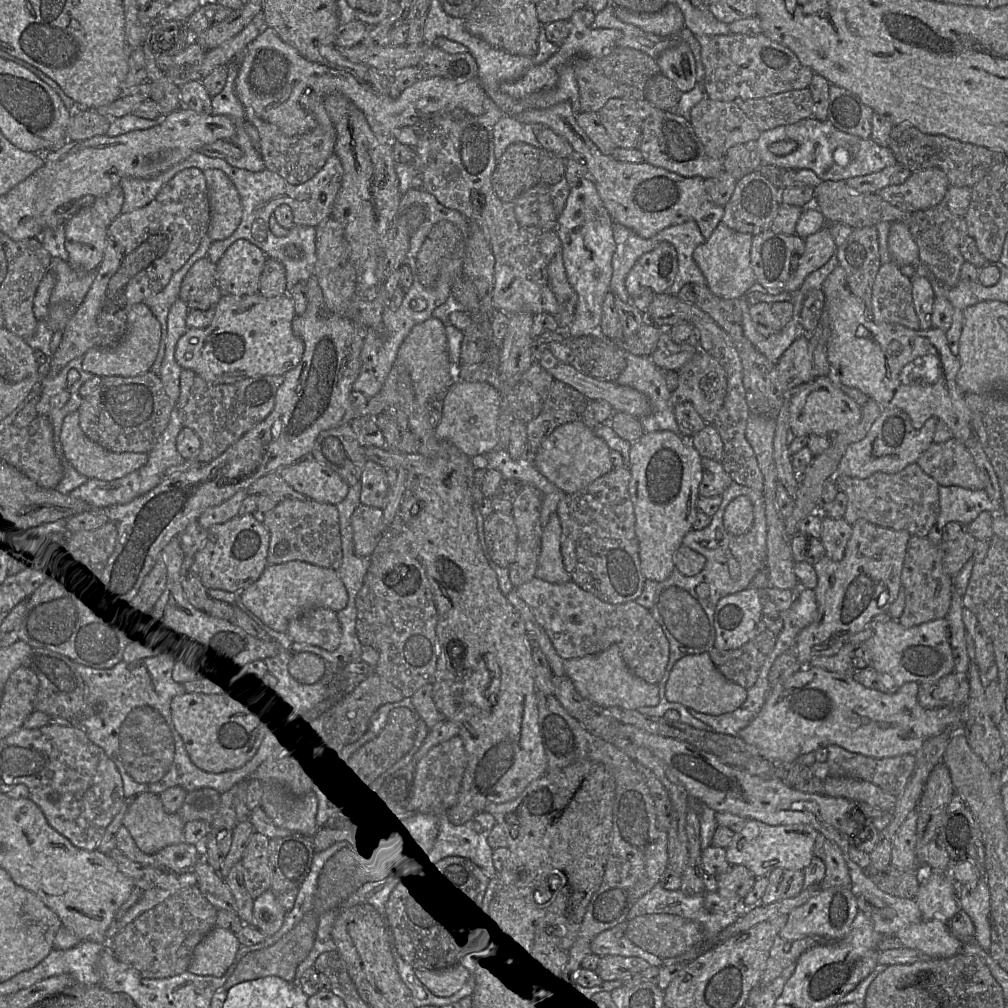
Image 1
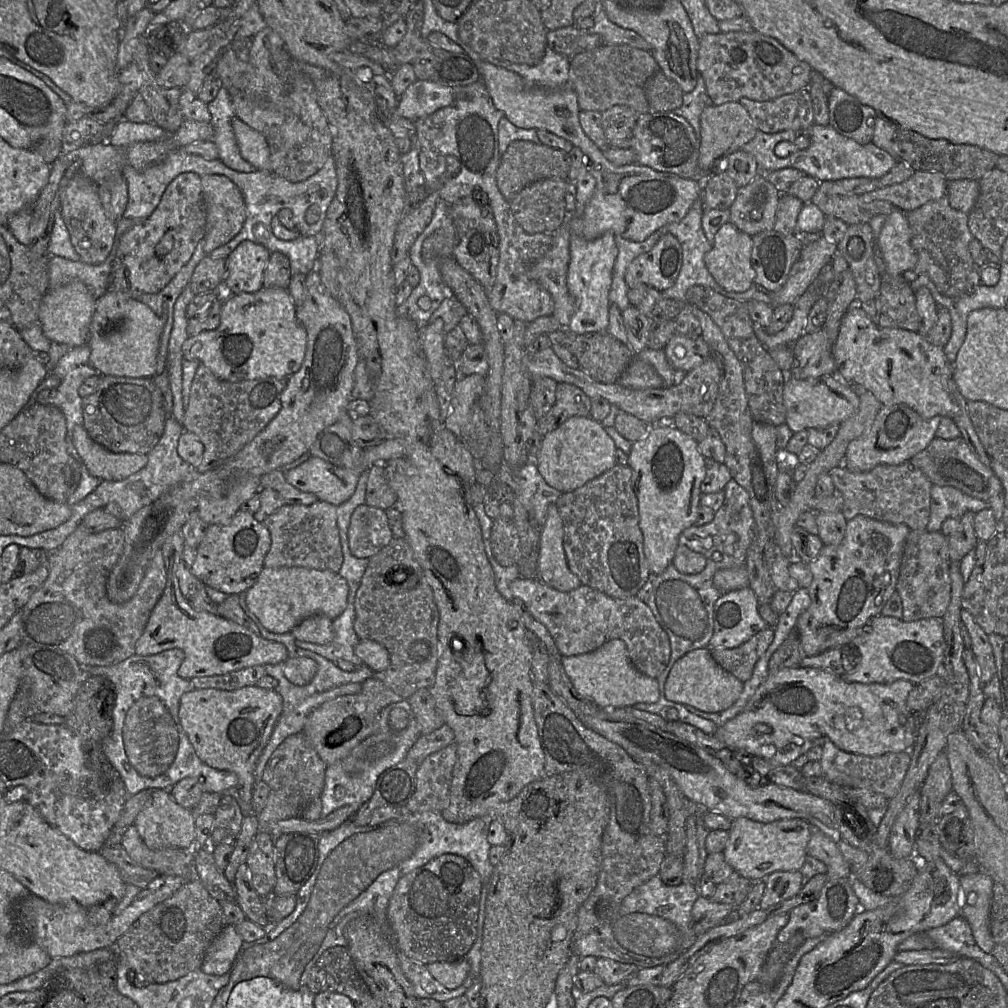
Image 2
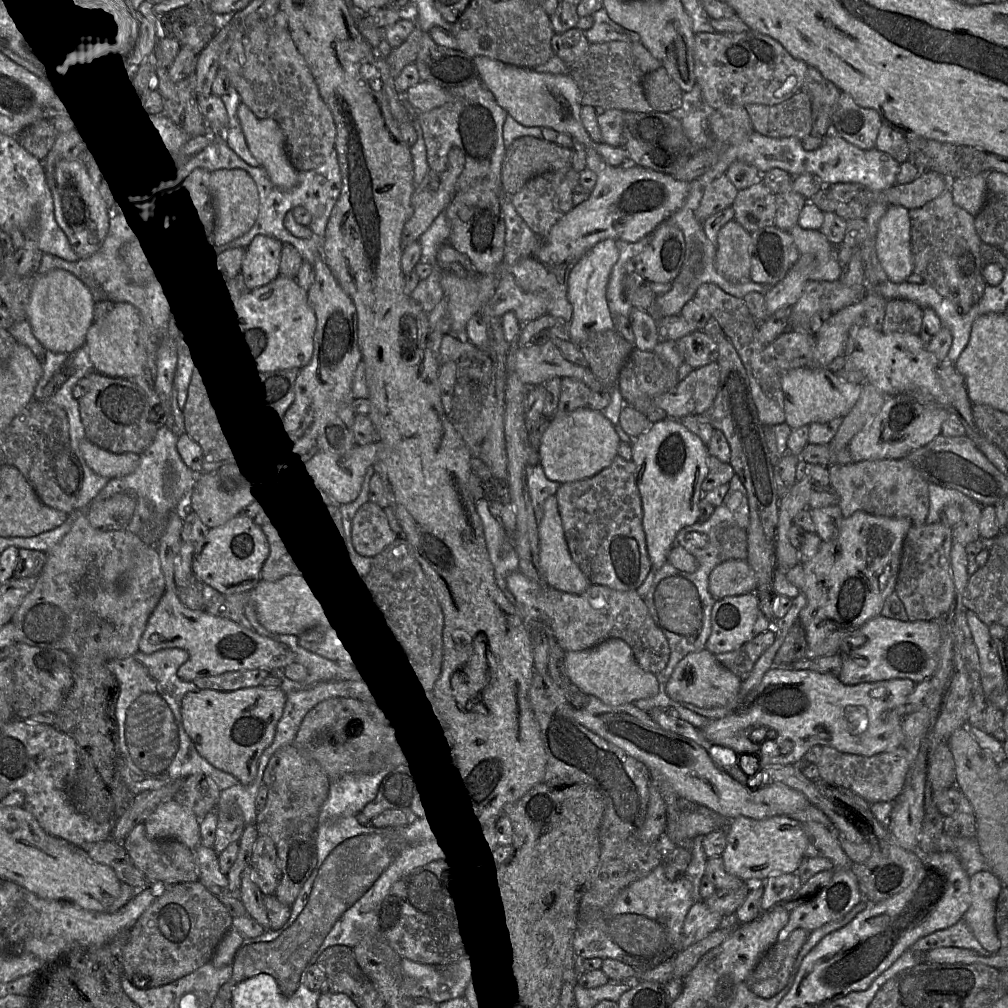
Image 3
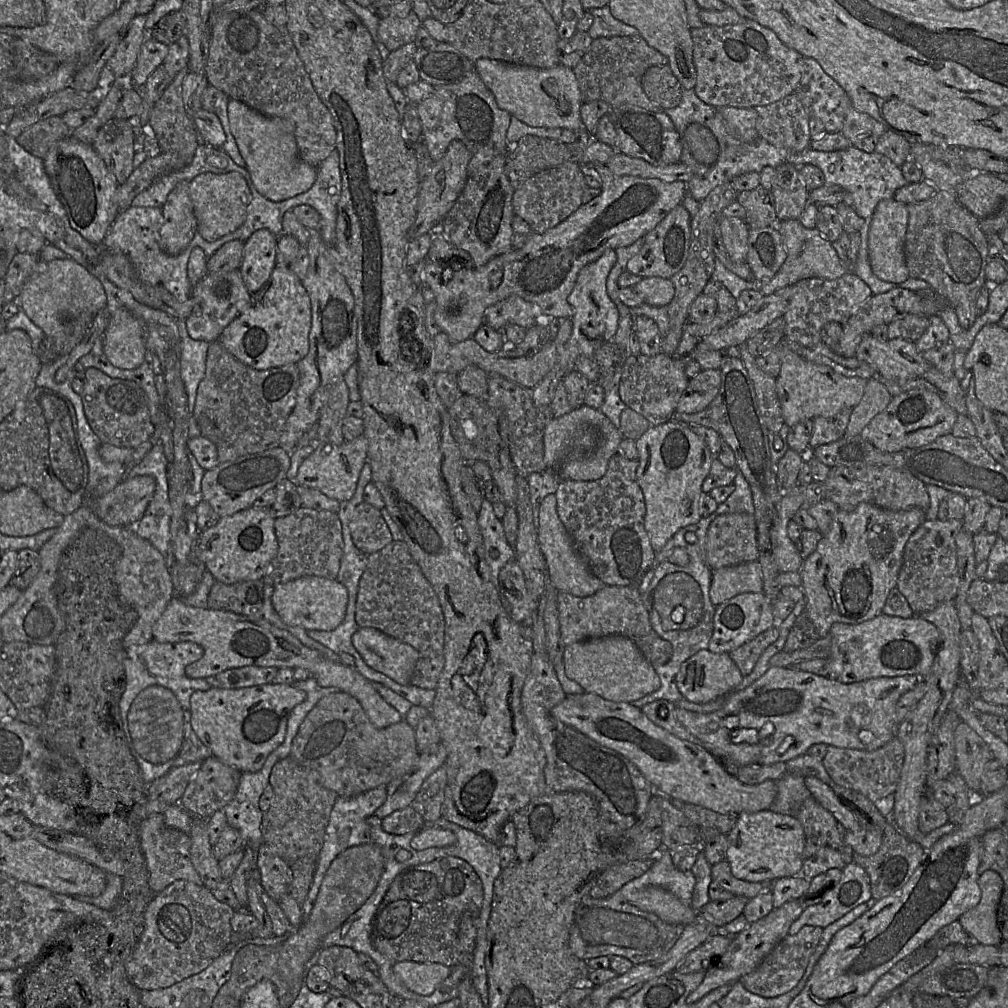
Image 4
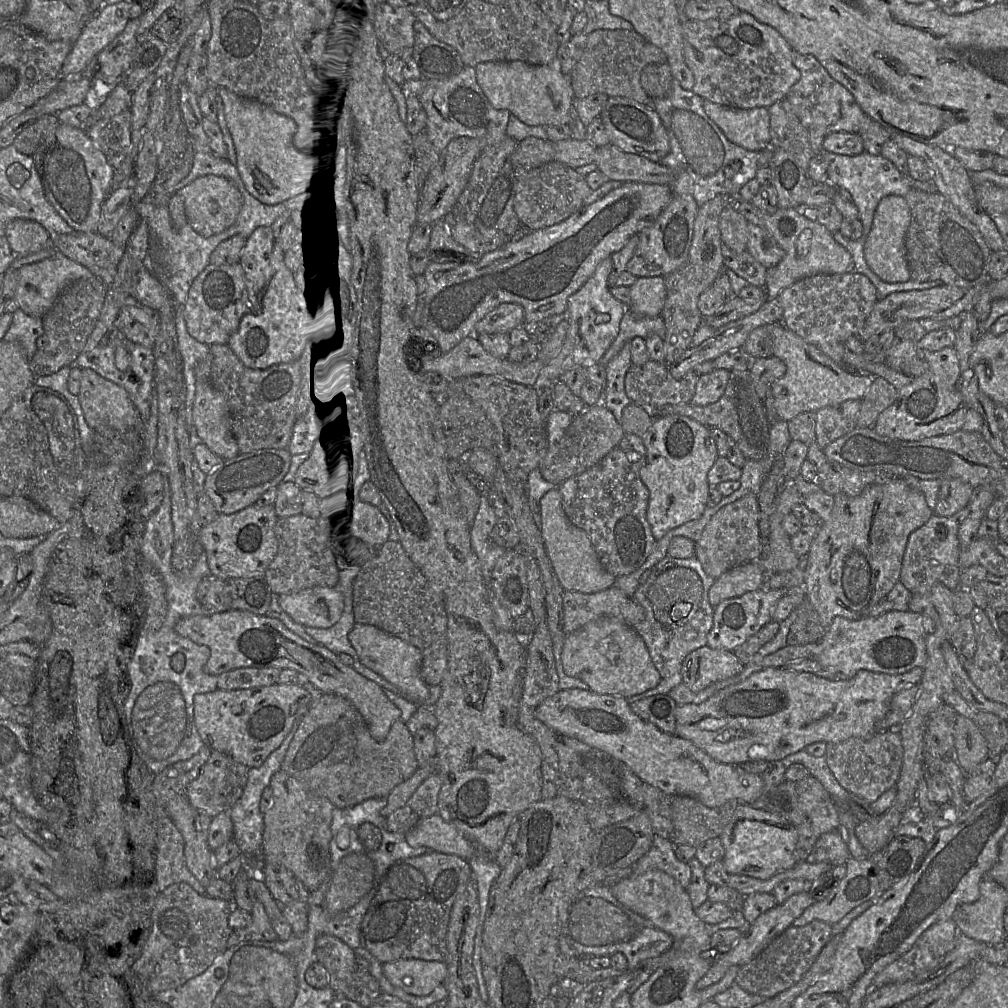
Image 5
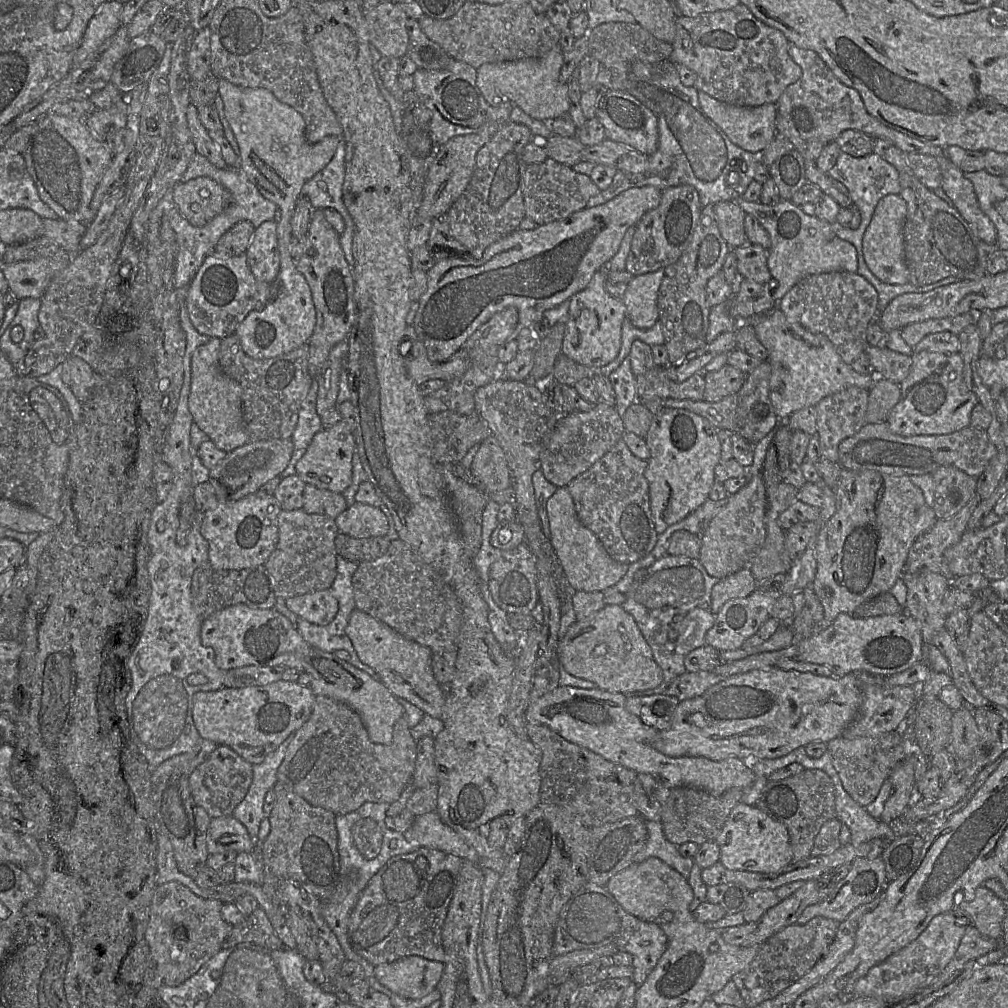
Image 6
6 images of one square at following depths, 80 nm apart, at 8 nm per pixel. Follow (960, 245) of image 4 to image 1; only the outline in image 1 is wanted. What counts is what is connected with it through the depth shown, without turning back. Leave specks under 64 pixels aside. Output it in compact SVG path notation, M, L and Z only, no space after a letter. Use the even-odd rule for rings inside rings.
M943 200L934 207L913 213L909 230L919 248L919 263L926 265L944 285L955 286L965 262L960 252L960 245L968 236L965 218L952 214Z

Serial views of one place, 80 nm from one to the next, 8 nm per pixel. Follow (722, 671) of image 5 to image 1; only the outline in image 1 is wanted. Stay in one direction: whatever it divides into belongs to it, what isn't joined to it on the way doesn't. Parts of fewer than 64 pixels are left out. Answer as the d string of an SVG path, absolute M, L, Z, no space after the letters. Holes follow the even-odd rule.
M705 652L680 658L669 674L665 686L665 697L669 702L677 702L687 709L710 715L720 715L739 708L747 698L747 690L727 680Z

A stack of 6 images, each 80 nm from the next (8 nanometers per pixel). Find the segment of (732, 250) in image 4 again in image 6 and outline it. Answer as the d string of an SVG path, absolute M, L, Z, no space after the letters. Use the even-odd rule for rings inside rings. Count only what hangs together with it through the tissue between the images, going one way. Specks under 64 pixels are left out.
M721 201L714 204L715 219L722 238L730 247L744 246L748 240L745 233L745 212L738 201Z

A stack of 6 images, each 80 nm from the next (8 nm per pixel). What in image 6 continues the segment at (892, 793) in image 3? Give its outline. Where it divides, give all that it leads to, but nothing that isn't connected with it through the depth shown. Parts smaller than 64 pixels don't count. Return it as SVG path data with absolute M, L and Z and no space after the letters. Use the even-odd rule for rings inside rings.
M902 728L871 737L839 736L827 743L827 750L845 790L860 806L866 807L876 799L884 782L904 759Z

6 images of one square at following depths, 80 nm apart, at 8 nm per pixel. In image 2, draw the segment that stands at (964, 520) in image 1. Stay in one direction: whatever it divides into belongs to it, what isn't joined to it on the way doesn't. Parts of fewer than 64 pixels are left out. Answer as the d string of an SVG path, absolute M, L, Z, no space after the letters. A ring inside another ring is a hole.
M933 485L930 497L930 519L926 527L928 532L941 531L947 518L961 518L967 511L977 513L990 507L988 502L971 497L952 486Z

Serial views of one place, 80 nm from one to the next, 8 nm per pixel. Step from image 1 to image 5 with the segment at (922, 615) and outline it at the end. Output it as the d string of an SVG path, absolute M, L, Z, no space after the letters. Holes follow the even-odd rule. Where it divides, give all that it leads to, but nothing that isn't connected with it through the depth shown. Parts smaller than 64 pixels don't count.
M968 506L949 517L934 514L925 525L910 534L903 556L900 582L911 594L926 593L936 583L943 584L951 591L960 588L962 569L959 565L958 530L969 514Z

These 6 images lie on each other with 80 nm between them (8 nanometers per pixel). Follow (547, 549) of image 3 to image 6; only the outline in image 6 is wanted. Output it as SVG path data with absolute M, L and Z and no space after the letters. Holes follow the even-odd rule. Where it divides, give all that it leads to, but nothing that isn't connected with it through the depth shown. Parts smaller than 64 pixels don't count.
M567 486L557 488L547 500L546 510L550 527L550 543L562 566L567 583L574 590L602 592L615 585L627 573L629 565L614 560L598 537L580 522Z

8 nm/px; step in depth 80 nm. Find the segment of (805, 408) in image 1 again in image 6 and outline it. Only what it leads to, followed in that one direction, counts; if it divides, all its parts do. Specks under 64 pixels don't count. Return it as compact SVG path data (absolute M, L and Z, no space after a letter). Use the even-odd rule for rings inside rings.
M779 308L772 311L756 314L741 323L753 326L756 336L767 350L767 359L771 366L769 380L770 398L777 417L786 421L794 412L816 404L823 398L844 390L850 386L869 390L874 383L873 375L862 375L846 364L832 342L823 334L813 333L801 324L789 321Z

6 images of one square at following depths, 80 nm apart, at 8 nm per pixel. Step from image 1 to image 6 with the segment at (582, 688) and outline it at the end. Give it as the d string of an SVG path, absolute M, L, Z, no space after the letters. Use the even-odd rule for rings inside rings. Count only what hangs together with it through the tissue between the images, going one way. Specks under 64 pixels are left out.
M607 604L588 618L572 623L564 637L558 641L557 655L559 663L567 673L591 681L597 688L608 692L630 695L638 691L656 688L663 681L662 670L655 662L651 648L645 641L633 616L618 604Z

